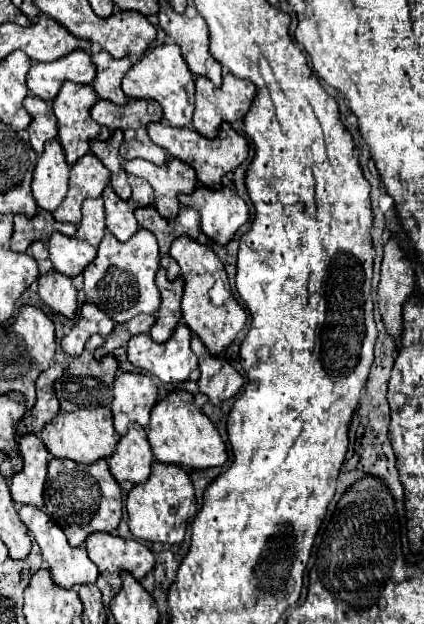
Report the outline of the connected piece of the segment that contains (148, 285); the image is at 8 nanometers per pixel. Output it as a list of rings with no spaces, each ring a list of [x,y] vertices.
[[[139,228],[137,234],[127,242],[119,242],[111,232],[107,232],[103,242],[99,244],[97,258],[83,272],[83,292],[89,298],[89,302],[99,306],[119,324],[131,320],[137,314],[155,314],[161,306],[159,288],[155,284],[159,258],[161,256],[157,238],[149,230]]]

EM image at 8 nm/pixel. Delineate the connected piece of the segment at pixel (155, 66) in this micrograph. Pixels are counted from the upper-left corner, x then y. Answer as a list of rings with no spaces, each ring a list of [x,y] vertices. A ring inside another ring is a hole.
[[[175,44],[157,46],[149,54],[145,54],[137,64],[133,64],[133,70],[129,70],[129,74],[125,74],[123,78],[123,90],[129,98],[159,102],[165,120],[169,120],[171,126],[187,128],[191,124],[195,108],[195,76],[187,68],[181,50]]]

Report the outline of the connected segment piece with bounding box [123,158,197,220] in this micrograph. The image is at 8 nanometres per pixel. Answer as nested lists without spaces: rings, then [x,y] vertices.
[[[129,160],[123,164],[127,174],[145,178],[155,190],[155,208],[157,212],[171,220],[179,212],[179,194],[193,194],[197,188],[197,176],[189,166],[177,160],[169,160],[165,166],[155,166],[147,160]]]

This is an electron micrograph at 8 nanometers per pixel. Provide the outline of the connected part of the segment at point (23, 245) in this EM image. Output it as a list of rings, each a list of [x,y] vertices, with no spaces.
[[[39,210],[37,216],[31,218],[31,220],[23,214],[19,214],[19,216],[15,216],[15,232],[13,232],[13,238],[11,238],[11,246],[13,246],[15,252],[25,252],[35,240],[47,242],[53,232],[73,236],[75,230],[77,228],[73,224],[55,222],[51,212],[45,212],[45,210]]]

